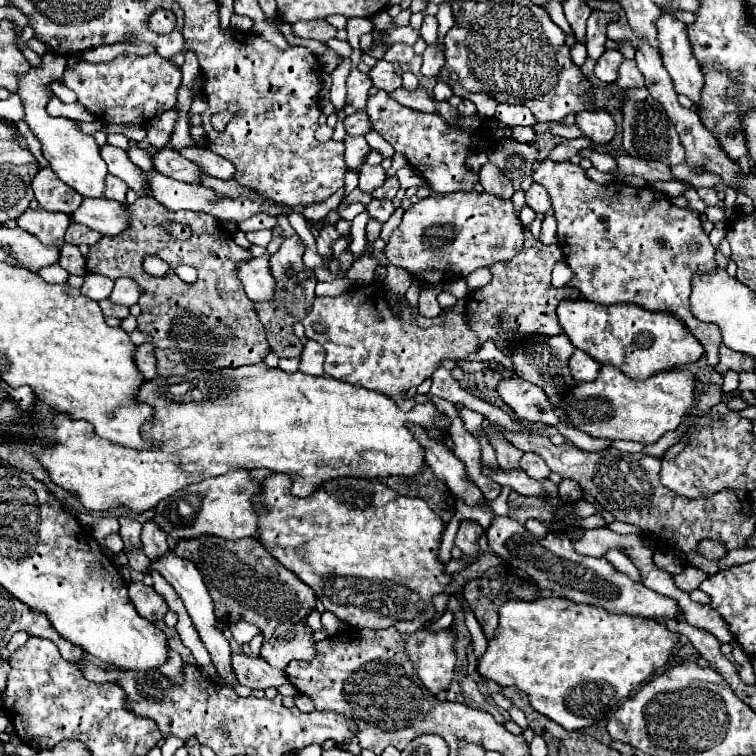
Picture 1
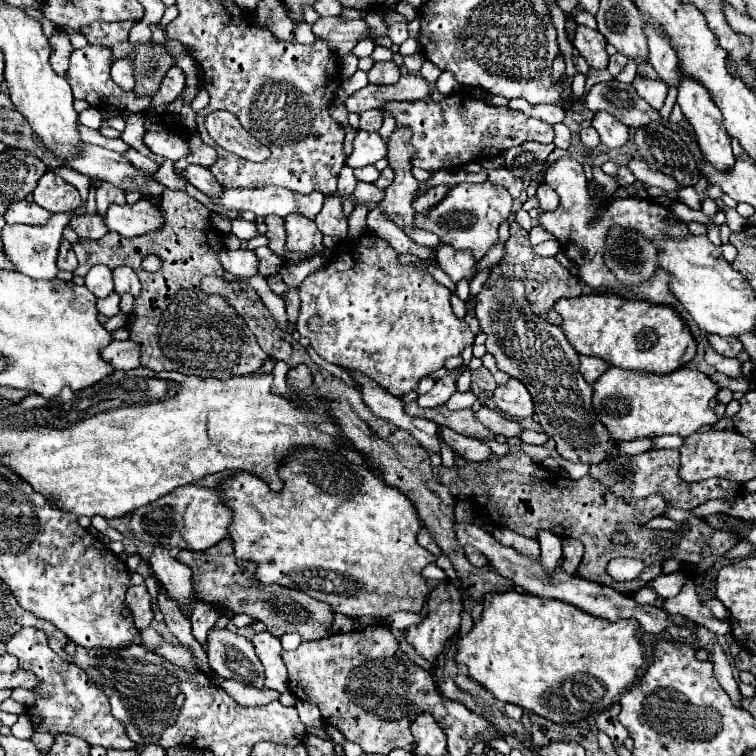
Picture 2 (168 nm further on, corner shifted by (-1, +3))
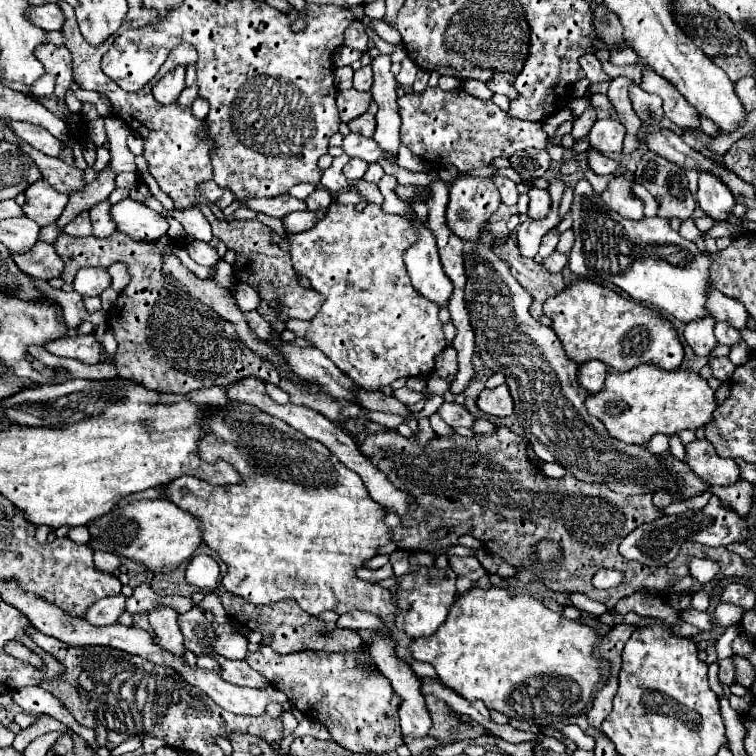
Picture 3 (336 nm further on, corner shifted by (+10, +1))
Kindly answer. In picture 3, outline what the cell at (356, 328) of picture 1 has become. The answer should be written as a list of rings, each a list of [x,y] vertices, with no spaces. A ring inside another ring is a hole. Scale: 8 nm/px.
[[[333,202],[315,228],[289,234],[289,240],[293,244],[291,258],[297,274],[305,276],[325,302],[311,320],[289,320],[287,330],[329,356],[363,390],[381,390],[383,386],[391,386],[397,378],[427,376],[433,370],[435,356],[445,350],[447,340],[441,320],[437,318],[437,304],[417,294],[403,264],[403,252],[415,242],[415,230],[407,218],[383,214],[377,204],[367,204],[365,210],[355,212],[351,204],[343,206]]]

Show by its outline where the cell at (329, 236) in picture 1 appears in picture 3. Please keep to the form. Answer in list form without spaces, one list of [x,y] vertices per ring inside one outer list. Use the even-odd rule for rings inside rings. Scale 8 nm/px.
[[[317,188],[315,192],[311,192],[309,196],[307,196],[307,208],[311,210],[311,212],[319,212],[319,210],[327,210],[331,204],[333,204],[333,198],[331,198],[331,194],[327,192],[327,190],[323,190],[323,188]]]

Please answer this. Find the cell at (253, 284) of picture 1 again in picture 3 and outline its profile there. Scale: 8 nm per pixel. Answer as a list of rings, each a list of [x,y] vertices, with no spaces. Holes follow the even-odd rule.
[[[193,240],[193,242],[187,246],[187,252],[189,252],[189,256],[191,256],[197,264],[201,264],[201,266],[215,266],[215,264],[221,260],[219,254],[217,254],[217,250],[215,250],[211,244],[201,242],[201,240]]]

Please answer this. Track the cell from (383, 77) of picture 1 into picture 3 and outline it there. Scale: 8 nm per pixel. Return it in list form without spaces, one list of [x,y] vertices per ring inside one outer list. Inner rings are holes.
[[[361,66],[353,76],[353,88],[371,90],[371,86],[373,86],[373,70],[371,70],[371,66]]]

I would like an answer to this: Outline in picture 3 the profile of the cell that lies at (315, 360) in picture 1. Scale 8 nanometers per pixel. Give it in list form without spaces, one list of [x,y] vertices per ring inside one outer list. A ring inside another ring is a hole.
[[[265,384],[265,388],[267,388],[267,394],[269,394],[275,402],[279,402],[279,404],[287,404],[287,402],[289,402],[289,394],[287,394],[285,390],[281,390],[279,386]]]

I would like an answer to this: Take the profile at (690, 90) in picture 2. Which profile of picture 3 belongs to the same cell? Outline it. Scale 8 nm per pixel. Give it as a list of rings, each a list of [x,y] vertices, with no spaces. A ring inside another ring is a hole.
[[[699,170],[697,204],[713,220],[727,220],[735,206],[735,198],[733,198],[731,190],[721,182],[721,178],[717,178],[717,174]]]

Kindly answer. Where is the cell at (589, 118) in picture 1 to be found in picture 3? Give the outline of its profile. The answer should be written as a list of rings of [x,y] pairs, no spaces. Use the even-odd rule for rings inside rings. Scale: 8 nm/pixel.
[[[603,118],[597,120],[587,136],[589,144],[603,152],[603,154],[617,154],[623,150],[623,140],[625,140],[625,128],[621,126],[621,122],[611,120],[611,118]]]

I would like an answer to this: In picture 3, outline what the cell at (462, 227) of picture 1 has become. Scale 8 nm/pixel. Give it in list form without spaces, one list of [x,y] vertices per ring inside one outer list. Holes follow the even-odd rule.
[[[465,176],[457,182],[453,182],[451,190],[449,190],[449,204],[447,204],[447,226],[453,234],[457,234],[461,240],[475,244],[483,226],[487,224],[487,220],[497,212],[497,208],[501,206],[501,198],[499,198],[499,190],[497,186],[491,182],[491,178],[475,178],[475,176]]]

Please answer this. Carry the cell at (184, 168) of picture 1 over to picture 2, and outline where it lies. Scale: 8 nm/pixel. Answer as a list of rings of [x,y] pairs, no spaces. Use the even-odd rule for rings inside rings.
[[[200,166],[188,168],[188,182],[210,198],[220,198],[224,194],[224,186],[216,182],[216,178],[208,168],[200,168]]]

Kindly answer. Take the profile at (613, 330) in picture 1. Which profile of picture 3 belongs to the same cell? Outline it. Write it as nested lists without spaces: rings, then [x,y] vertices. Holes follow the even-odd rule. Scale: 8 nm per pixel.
[[[591,280],[573,282],[565,292],[549,298],[543,304],[543,312],[553,320],[551,328],[561,340],[565,354],[577,364],[595,358],[617,372],[627,372],[639,364],[677,370],[683,360],[683,346],[677,332],[657,310],[627,300],[615,290]]]

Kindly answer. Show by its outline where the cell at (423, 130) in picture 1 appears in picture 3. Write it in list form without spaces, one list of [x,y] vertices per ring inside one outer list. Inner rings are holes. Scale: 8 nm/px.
[[[427,88],[421,94],[407,92],[397,100],[397,104],[403,120],[401,142],[433,168],[453,164],[459,172],[467,172],[487,166],[497,156],[509,158],[511,154],[531,146],[547,146],[547,134],[543,132],[541,122],[511,118],[491,100],[479,100],[469,96],[465,90],[445,92],[441,88]]]

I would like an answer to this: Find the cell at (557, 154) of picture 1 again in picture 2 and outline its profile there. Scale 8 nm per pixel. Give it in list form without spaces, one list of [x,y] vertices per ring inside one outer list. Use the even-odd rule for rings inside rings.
[[[590,126],[590,128],[584,128],[582,132],[580,132],[580,140],[582,140],[582,144],[588,148],[588,150],[592,150],[592,148],[596,148],[598,144],[600,144],[600,140],[598,140],[598,132]]]

